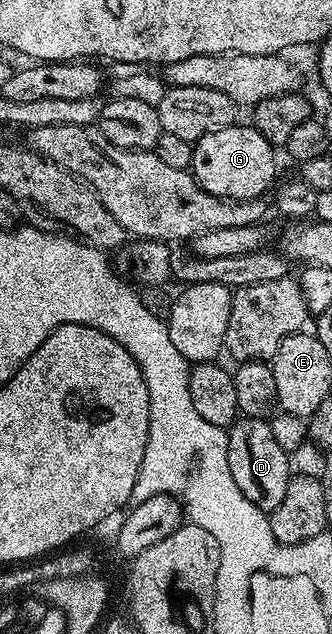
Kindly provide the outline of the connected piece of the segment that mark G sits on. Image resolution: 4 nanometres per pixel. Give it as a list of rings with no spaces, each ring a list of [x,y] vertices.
[[[237,122],[230,128],[214,130],[195,140],[192,146],[191,173],[197,184],[224,200],[259,200],[264,191],[275,185],[277,149],[258,130]]]

